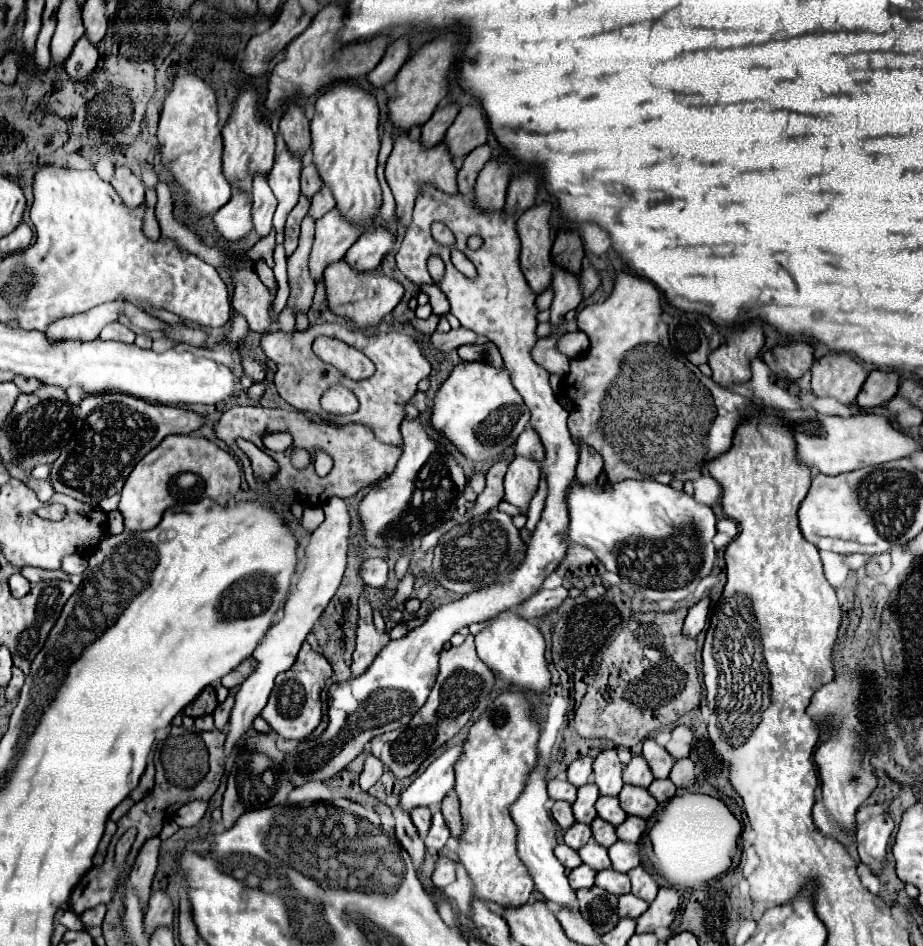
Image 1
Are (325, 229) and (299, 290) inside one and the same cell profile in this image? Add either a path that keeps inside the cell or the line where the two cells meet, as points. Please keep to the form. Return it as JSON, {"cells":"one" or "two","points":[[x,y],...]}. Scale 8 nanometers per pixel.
{"cells":"two","points":[[316,219],[315,242],[312,246],[312,251],[309,259],[310,272],[312,273],[313,281],[316,282]]}

